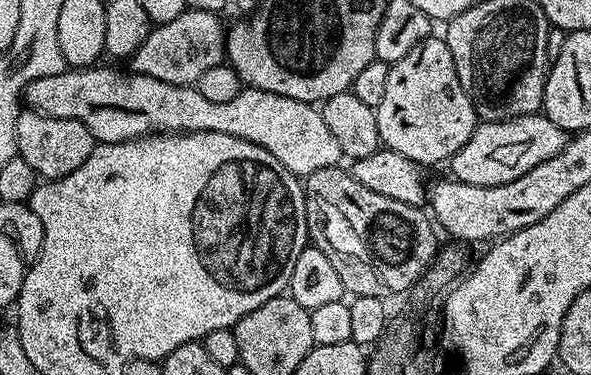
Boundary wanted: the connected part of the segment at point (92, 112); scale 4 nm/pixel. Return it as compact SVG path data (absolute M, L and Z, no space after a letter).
M102 67L70 68L48 78L38 78L27 86L25 103L27 100L30 103L27 105L40 114L72 118L88 126L100 144L171 132L219 132L260 145L280 166L299 178L343 163L336 137L328 131L321 111L313 104L249 86L243 87L242 92L228 102L211 102L194 86L172 85L144 73L117 72L114 68Z

